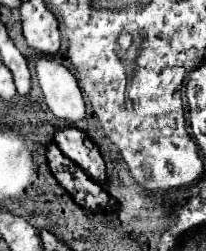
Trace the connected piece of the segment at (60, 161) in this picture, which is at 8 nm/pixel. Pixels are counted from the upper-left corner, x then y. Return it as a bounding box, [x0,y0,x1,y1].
[46,141,86,187]

